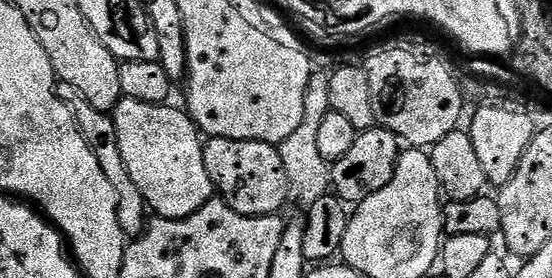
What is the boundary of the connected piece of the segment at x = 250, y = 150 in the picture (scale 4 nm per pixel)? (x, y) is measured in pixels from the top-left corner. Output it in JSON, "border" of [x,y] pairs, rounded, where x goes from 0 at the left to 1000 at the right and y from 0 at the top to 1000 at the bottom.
{"border":[[[379,496],[370,532],[368,590],[375,604],[375,633],[382,633],[386,680],[418,748],[426,748],[426,763],[457,784],[511,766],[509,752],[516,723],[525,723],[527,701],[513,561],[496,514]]]}

